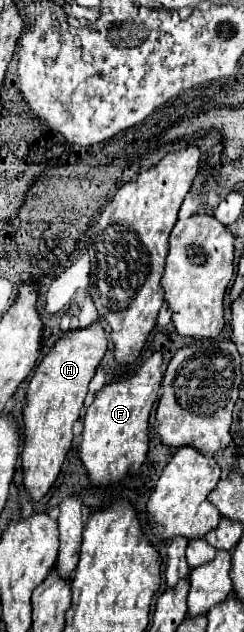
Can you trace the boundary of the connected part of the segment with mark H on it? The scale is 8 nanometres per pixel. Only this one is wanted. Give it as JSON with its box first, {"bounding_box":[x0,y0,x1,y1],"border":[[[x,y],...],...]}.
{"bounding_box":[24,322,106,502],"border":[[[100,322],[88,328],[62,332],[52,350],[34,370],[28,386],[26,406],[24,406],[24,486],[32,500],[38,502],[50,486],[56,482],[58,472],[66,460],[72,446],[72,426],[80,418],[80,410],[88,392],[88,384],[96,374],[96,368],[106,352],[106,334]]]}

